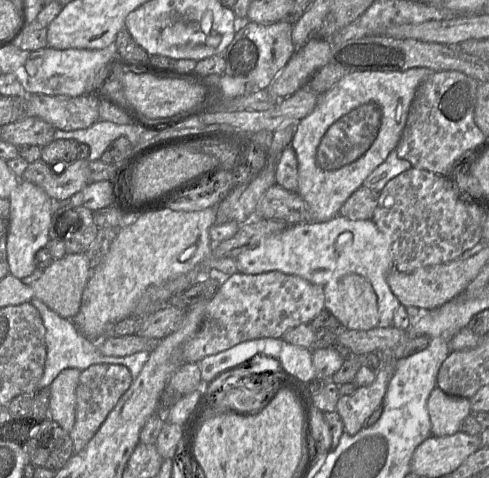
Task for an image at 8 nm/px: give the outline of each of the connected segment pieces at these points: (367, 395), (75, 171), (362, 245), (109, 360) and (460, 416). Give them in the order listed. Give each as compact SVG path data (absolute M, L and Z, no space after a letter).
M380 354L358 356L361 357L361 365L367 365L376 372L376 378L370 386L357 387L351 395L339 397L335 411L342 419L344 432L351 436L364 428L367 418L382 406L387 386L395 372L395 362L382 361Z
M79 158L55 172L40 159L29 163L21 178L42 188L53 200L68 200L91 183L89 164L88 159Z
M337 215L326 222L289 225L282 232L262 240L234 259L238 272L242 274L257 275L279 271L321 286L347 274L359 274L369 280L376 293L379 327L392 326L395 310L401 305L386 279L394 268L389 244L372 220L350 220Z
M33 298L30 302L40 313L46 330L45 342L47 356L44 373L38 383L38 388L49 387L58 374L66 368L77 368L83 371L89 368L91 365L102 363L126 366L130 370L132 380L134 381L150 357L149 351L141 351L124 357L106 356L100 351L98 342L90 340L82 335L73 324L71 319L61 317L37 298Z
M434 387L427 400L427 410L431 422L431 435L444 437L459 431L462 421L469 416L469 399L450 396L439 387Z

